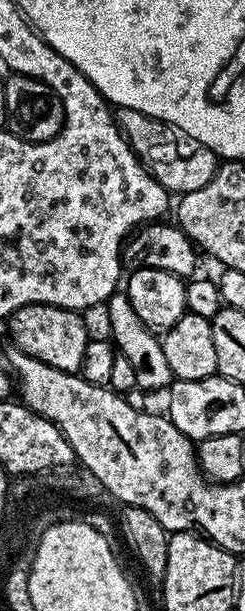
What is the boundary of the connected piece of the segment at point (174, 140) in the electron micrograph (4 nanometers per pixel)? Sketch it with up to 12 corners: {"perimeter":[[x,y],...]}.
{"perimeter":[[118,108],[121,134],[170,194],[211,183],[219,158],[187,131]]}

